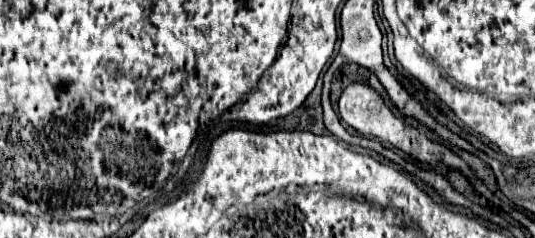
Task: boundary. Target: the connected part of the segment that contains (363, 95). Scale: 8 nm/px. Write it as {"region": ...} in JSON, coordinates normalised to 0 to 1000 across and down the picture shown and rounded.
{"region":[[[656,349],[652,366],[645,366],[645,382],[637,391],[637,416],[634,416],[634,475],[637,475],[637,500],[656,525],[660,542],[667,542],[671,559],[679,567],[693,567],[693,576],[705,576],[712,592],[727,592],[731,609],[746,618],[750,634],[757,634],[761,651],[783,668],[783,676],[794,676],[794,685],[813,685],[813,676],[828,676],[832,693],[843,693],[850,710],[858,710],[865,735],[873,735],[877,752],[892,752],[880,718],[880,702],[854,651],[847,643],[843,626],[836,626],[832,609],[802,584],[798,567],[791,567],[779,534],[764,525],[753,492],[738,483],[731,466],[731,450],[716,424],[716,408],[697,374],[690,366],[686,349]]]}

